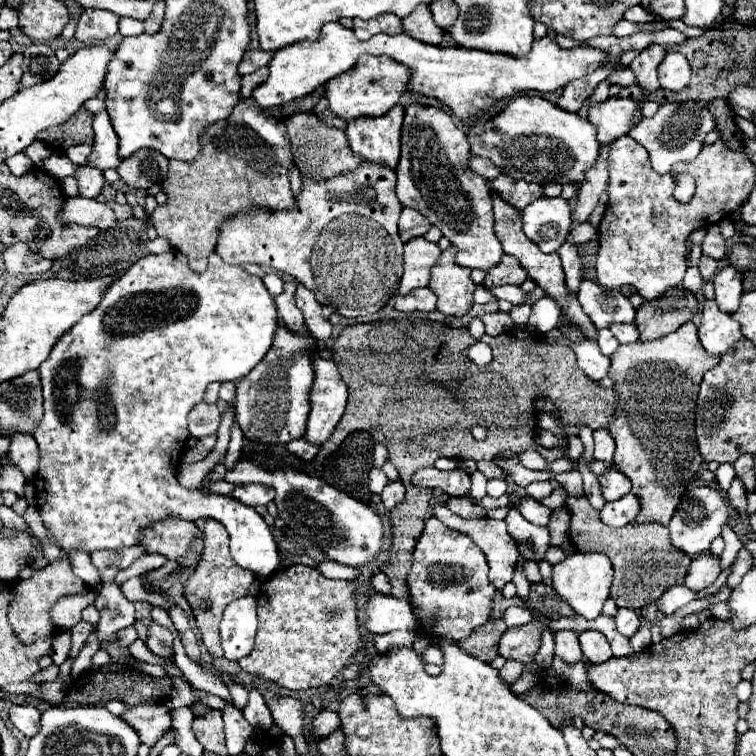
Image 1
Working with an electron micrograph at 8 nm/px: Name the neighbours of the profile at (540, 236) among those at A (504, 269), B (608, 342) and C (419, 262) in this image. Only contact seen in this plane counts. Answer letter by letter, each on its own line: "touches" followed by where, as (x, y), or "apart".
A: apart
B: apart
C: apart

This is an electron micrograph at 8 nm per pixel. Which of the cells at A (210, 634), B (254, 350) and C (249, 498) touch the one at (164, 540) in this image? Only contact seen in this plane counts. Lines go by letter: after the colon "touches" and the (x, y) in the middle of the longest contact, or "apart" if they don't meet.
A: touches (201, 552)
B: touches (164, 520)
C: apart

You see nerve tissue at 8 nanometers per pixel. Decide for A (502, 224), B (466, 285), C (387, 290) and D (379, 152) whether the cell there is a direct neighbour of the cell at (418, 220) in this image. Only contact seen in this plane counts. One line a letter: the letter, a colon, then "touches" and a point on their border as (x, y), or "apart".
A: apart
B: apart
C: touches (397, 226)
D: apart

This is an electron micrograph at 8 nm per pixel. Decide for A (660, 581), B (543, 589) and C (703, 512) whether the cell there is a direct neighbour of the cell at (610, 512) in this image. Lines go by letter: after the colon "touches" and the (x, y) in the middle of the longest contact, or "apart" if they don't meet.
A: touches (612, 525)
B: apart
C: apart

